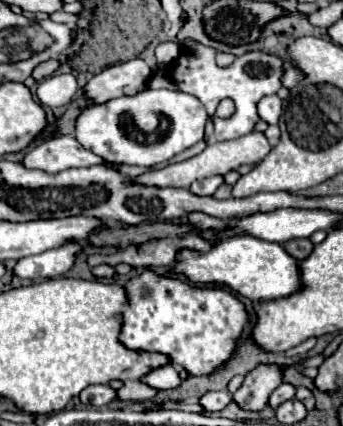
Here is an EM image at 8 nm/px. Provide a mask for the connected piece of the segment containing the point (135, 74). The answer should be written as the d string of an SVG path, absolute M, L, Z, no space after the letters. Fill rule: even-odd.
M133 58L95 74L85 84L83 96L89 100L89 106L97 106L121 96L135 96L149 88L151 76L153 68L143 58Z

